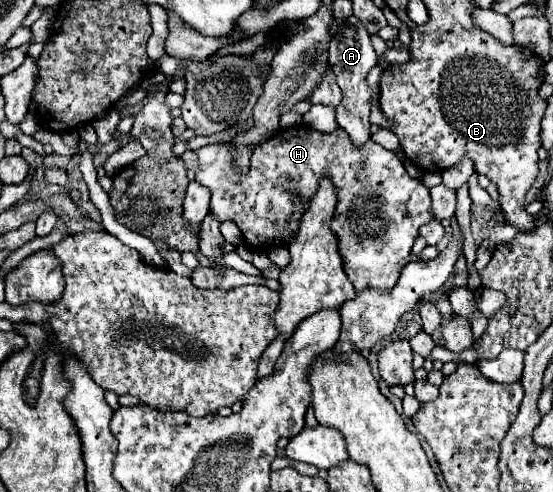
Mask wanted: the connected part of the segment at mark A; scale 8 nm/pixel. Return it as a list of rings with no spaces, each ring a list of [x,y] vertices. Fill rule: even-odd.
[[[349,16],[345,20],[335,20],[331,26],[331,46],[329,46],[329,64],[331,70],[337,76],[337,84],[343,90],[343,104],[337,108],[337,124],[351,136],[353,146],[363,146],[371,134],[369,134],[369,100],[377,98],[377,92],[369,90],[365,84],[367,72],[377,64],[379,56],[375,54],[369,34],[359,24],[355,16]]]

